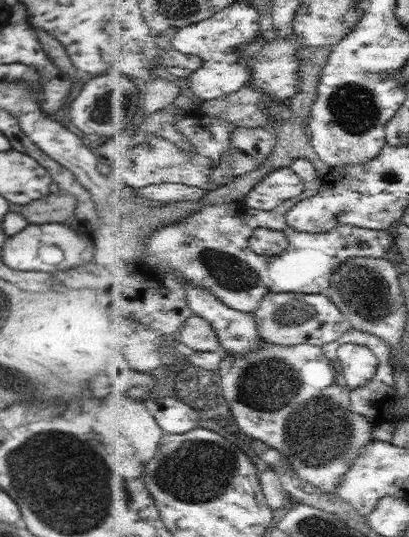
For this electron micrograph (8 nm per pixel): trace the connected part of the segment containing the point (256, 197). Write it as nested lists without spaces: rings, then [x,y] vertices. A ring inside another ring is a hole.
[[[283,167],[258,183],[245,202],[255,211],[274,211],[291,199],[300,199],[305,191],[306,181],[292,167]]]

